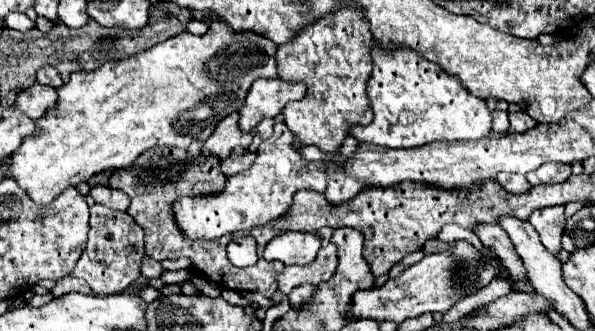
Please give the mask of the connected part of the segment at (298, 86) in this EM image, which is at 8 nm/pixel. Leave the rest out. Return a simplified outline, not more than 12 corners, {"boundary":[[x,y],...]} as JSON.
{"boundary":[[256,79],[240,107],[250,133],[286,103],[304,97],[304,83]]}

